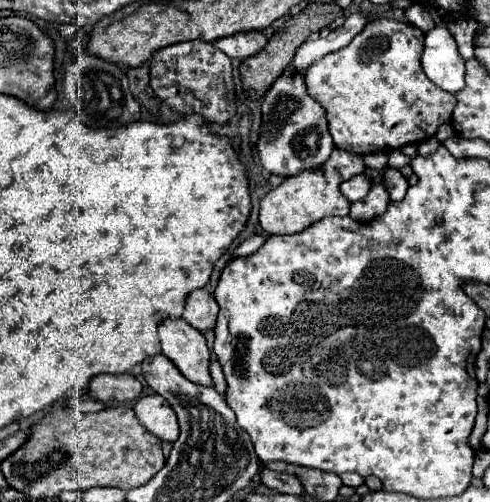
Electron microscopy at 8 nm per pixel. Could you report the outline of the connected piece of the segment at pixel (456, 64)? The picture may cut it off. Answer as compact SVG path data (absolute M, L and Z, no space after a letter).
M445 25L433 27L427 35L425 35L425 51L421 57L423 63L423 71L425 75L441 89L449 91L449 93L457 93L465 87L465 61L459 57L457 53L457 43L451 37L451 33L447 31Z

